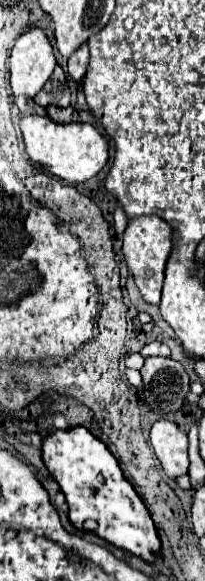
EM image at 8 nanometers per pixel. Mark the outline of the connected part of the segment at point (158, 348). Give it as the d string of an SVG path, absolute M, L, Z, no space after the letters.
M151 341L151 343L147 343L139 353L141 353L143 357L169 357L169 347L167 347L165 343Z

